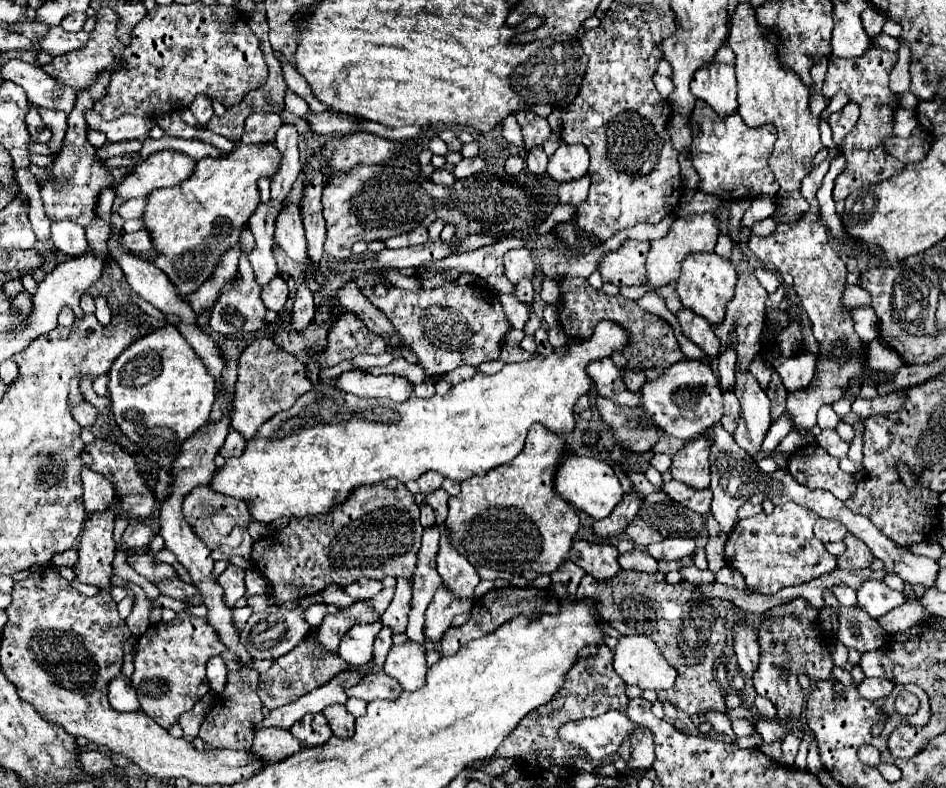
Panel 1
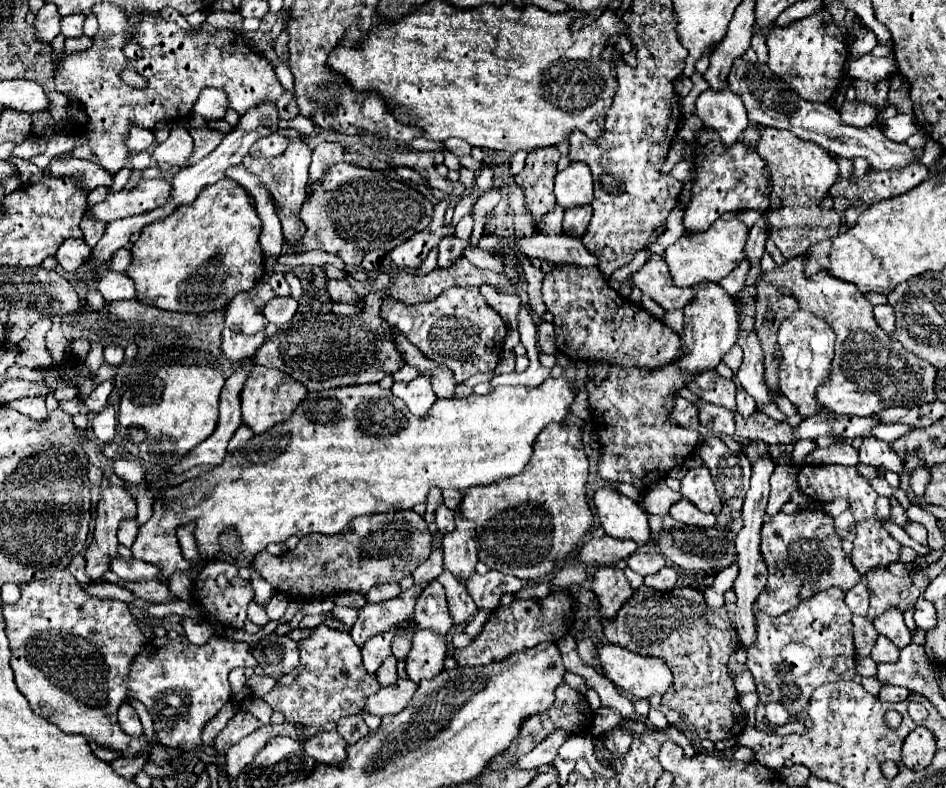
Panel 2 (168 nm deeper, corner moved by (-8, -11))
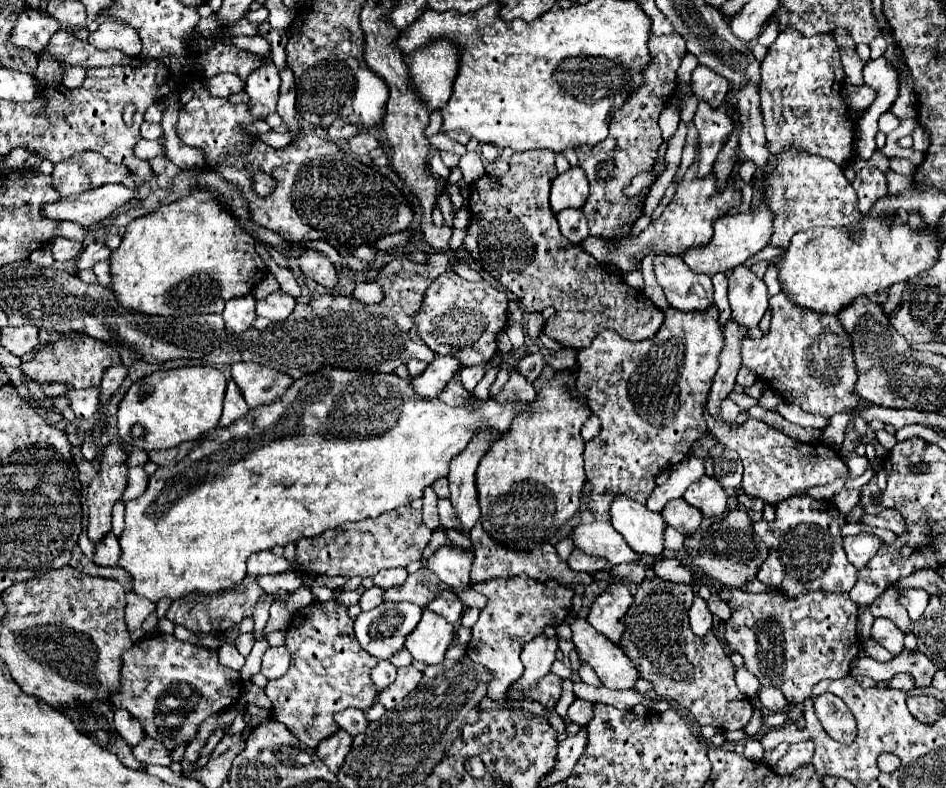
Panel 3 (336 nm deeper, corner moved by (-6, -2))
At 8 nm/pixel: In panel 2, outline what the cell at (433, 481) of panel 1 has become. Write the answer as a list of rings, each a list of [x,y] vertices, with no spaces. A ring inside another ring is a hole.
[[[432,488],[428,492],[428,500],[426,500],[426,514],[424,514],[424,520],[426,522],[432,522],[434,520],[434,512],[436,508],[442,504],[442,490],[440,488]]]

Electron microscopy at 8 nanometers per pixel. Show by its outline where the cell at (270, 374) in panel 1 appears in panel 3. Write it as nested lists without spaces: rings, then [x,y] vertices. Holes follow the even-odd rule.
[[[254,361],[234,363],[232,379],[242,389],[242,395],[250,409],[276,401],[292,383],[292,377],[270,367],[258,365]]]

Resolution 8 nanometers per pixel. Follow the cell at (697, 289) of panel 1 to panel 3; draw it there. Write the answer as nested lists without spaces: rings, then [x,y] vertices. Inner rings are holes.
[[[712,305],[710,311],[692,311],[692,313],[682,313],[678,309],[668,307],[664,311],[664,323],[658,331],[658,335],[654,335],[654,339],[646,339],[642,343],[630,343],[628,339],[622,339],[616,335],[616,331],[608,331],[608,329],[602,329],[602,333],[598,333],[592,341],[590,347],[582,349],[578,353],[578,389],[586,395],[588,403],[590,403],[590,409],[592,413],[602,421],[602,431],[590,439],[586,443],[586,451],[584,451],[584,461],[586,461],[586,481],[588,481],[588,509],[594,513],[594,517],[598,521],[602,519],[610,519],[610,503],[618,497],[618,495],[626,495],[638,503],[646,503],[646,499],[650,497],[650,493],[654,491],[656,487],[656,475],[664,469],[670,469],[674,465],[678,465],[690,451],[690,447],[694,445],[696,439],[700,439],[708,427],[706,427],[706,421],[704,421],[704,403],[706,403],[706,397],[708,397],[708,391],[710,391],[710,383],[716,375],[716,369],[718,369],[718,355],[720,355],[720,349],[724,345],[724,329],[718,325],[718,309]]]

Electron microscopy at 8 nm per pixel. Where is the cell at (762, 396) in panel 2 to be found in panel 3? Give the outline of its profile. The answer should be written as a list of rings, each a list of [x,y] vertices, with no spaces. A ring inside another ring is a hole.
[[[744,265],[732,269],[728,283],[730,283],[728,301],[732,307],[732,319],[748,329],[750,339],[760,339],[764,333],[758,329],[758,321],[768,311],[766,283]]]

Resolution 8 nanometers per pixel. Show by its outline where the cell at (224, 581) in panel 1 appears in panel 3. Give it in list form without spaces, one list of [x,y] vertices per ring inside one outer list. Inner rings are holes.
[[[246,575],[246,579],[242,581],[242,587],[238,587],[236,591],[226,591],[226,595],[190,595],[186,599],[178,599],[170,605],[166,617],[174,623],[174,625],[184,625],[186,629],[190,629],[192,633],[208,633],[208,635],[224,635],[230,627],[238,625],[244,617],[252,617],[254,607],[258,605],[258,601],[262,599],[264,589],[256,583],[256,577]]]

